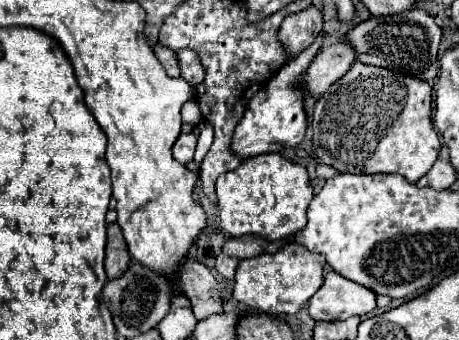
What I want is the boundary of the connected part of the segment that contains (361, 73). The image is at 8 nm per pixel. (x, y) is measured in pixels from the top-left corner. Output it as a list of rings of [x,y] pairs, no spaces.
[[[355,62],[315,104],[311,122],[315,160],[349,174],[401,174],[415,184],[441,150],[431,124],[431,94],[429,82]]]

